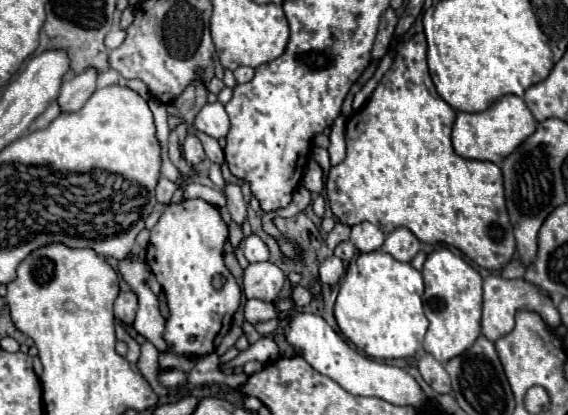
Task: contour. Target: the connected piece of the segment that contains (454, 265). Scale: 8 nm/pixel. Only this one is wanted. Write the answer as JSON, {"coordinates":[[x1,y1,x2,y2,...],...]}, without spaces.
{"coordinates":[[448,247,428,253,422,267,422,277,426,285,424,311,430,321,422,345,426,353,436,357,440,363,446,363,464,353,464,349,468,349,468,345,472,345,480,335,478,307,482,307,482,277,470,263,454,255]]}

